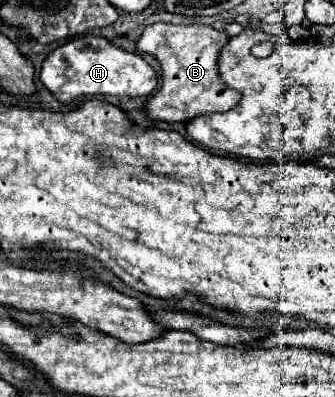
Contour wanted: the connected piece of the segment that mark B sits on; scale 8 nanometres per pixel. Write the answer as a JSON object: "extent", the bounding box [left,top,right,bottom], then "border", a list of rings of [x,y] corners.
{"extent":[136,22,240,122],"border":[[[156,22],[144,28],[136,42],[140,54],[150,54],[162,66],[162,88],[142,104],[142,114],[150,120],[162,122],[186,122],[194,116],[206,112],[226,112],[234,108],[240,100],[236,90],[228,90],[218,80],[218,50],[228,42],[228,36],[212,26],[192,24],[174,26],[166,22]]]}

